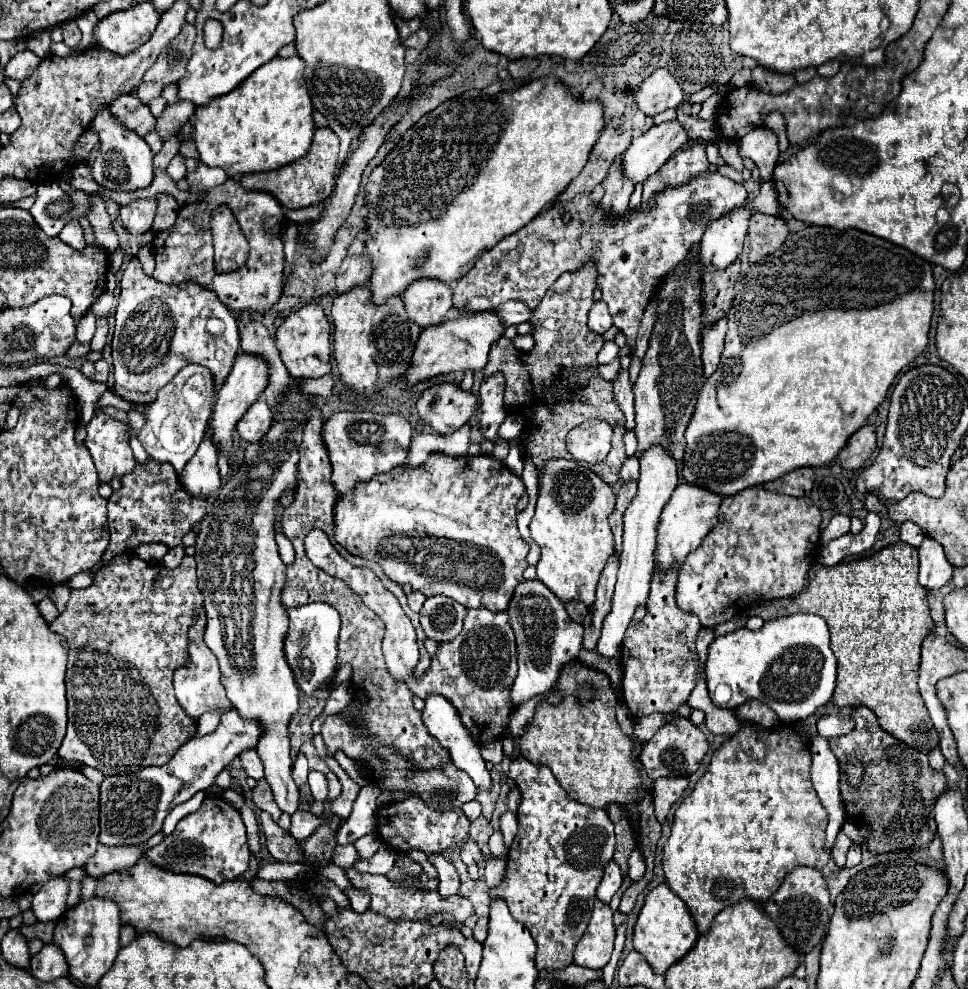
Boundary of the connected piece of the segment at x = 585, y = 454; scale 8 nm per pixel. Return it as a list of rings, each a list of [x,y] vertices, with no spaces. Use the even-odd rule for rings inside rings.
[[[587,420],[579,430],[571,430],[571,454],[589,464],[605,460],[611,450],[613,424],[607,420]]]

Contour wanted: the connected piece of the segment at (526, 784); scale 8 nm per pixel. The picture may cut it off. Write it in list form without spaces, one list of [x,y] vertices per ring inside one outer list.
[[[515,756],[511,760],[507,776],[521,790],[521,804],[517,810],[519,834],[517,842],[513,840],[507,854],[509,864],[505,880],[497,888],[491,888],[489,896],[507,900],[513,918],[529,928],[537,944],[537,970],[565,968],[573,962],[573,950],[577,946],[577,940],[583,936],[589,924],[595,904],[595,890],[601,882],[603,868],[615,854],[613,822],[605,808],[589,808],[587,804],[569,798],[569,794],[561,790],[561,786],[555,782],[553,772],[543,764],[533,764],[523,756]]]

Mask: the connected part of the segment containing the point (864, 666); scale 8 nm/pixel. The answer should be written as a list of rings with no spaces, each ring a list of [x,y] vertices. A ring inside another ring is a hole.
[[[905,542],[891,544],[879,550],[873,556],[857,558],[849,562],[841,562],[833,568],[827,568],[819,562],[809,568],[809,584],[797,596],[781,598],[781,600],[761,600],[749,608],[751,614],[761,616],[765,622],[809,612],[825,618],[831,632],[831,650],[837,658],[837,686],[831,698],[833,706],[867,706],[877,716],[881,728],[907,746],[929,754],[939,746],[939,734],[929,718],[929,712],[923,704],[923,698],[917,688],[917,668],[921,664],[921,640],[935,632],[935,624],[929,616],[927,606],[927,590],[921,588],[917,580],[917,550]]]

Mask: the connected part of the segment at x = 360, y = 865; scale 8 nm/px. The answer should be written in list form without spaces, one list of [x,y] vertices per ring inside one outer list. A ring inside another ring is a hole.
[[[385,844],[377,850],[377,854],[375,856],[371,856],[371,858],[367,858],[367,860],[357,860],[355,864],[353,864],[353,868],[357,870],[357,872],[361,872],[361,874],[383,874],[383,876],[387,876],[389,874],[389,870],[393,868],[393,864],[395,864],[395,858],[397,858],[397,854],[393,852],[393,850],[389,850]]]

